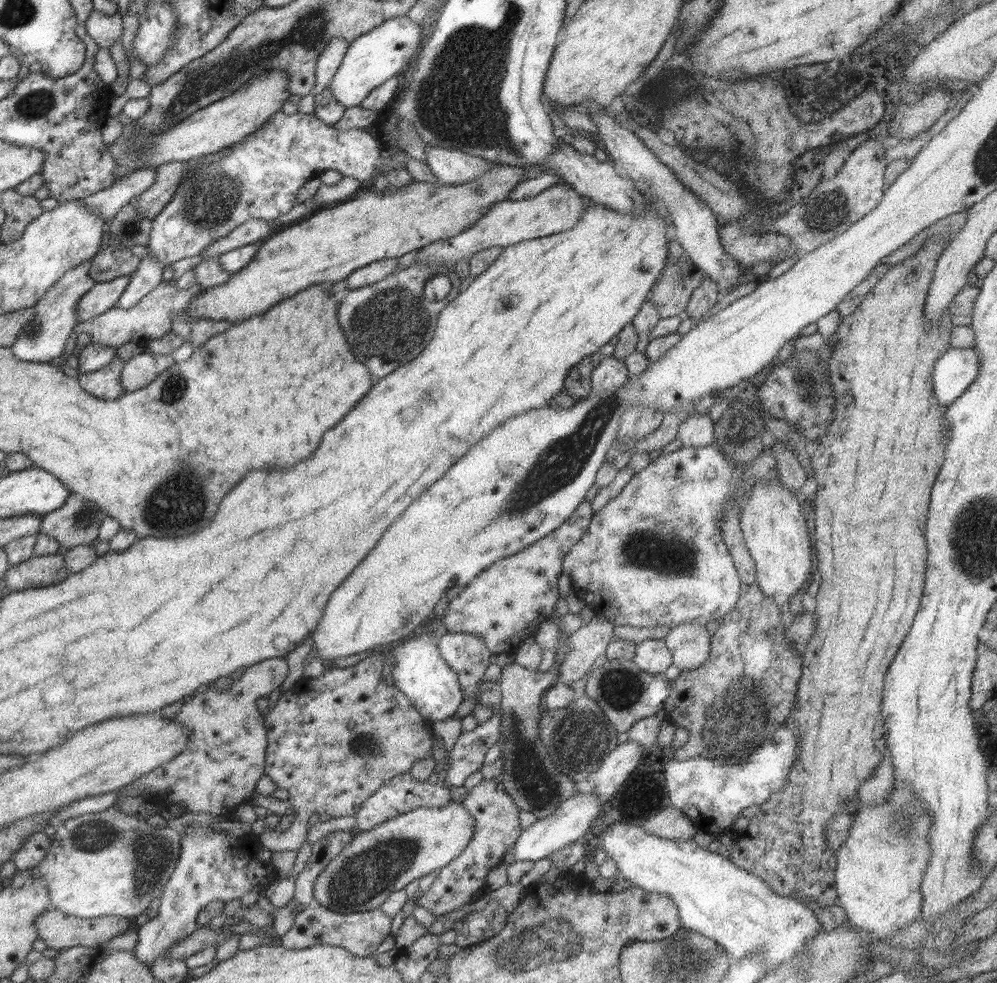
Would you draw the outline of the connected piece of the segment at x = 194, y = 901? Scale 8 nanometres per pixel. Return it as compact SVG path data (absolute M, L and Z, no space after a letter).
M187 827L180 835L180 851L174 869L159 896L157 915L135 929L136 943L132 951L139 963L150 967L170 946L191 934L197 928L197 914L210 902L240 899L252 888L273 881L276 878L273 853L254 836L238 837L209 827Z

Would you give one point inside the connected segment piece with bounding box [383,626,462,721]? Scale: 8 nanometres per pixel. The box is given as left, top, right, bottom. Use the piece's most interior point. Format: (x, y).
(419, 672)

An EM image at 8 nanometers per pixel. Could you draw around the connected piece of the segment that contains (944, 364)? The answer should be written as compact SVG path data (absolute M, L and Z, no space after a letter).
M949 347L933 365L932 391L947 408L976 379L980 365L977 351L971 348Z

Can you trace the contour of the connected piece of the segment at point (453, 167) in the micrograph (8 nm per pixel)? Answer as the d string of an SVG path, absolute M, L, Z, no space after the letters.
M426 146L424 163L439 183L449 186L462 185L464 182L481 176L491 165L484 158L471 156L453 148Z

